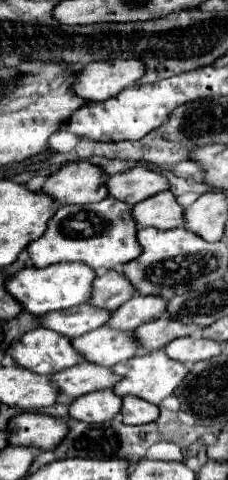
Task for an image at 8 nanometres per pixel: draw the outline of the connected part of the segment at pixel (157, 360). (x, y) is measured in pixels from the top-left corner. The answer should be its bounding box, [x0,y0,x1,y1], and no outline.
[113,351,189,405]

